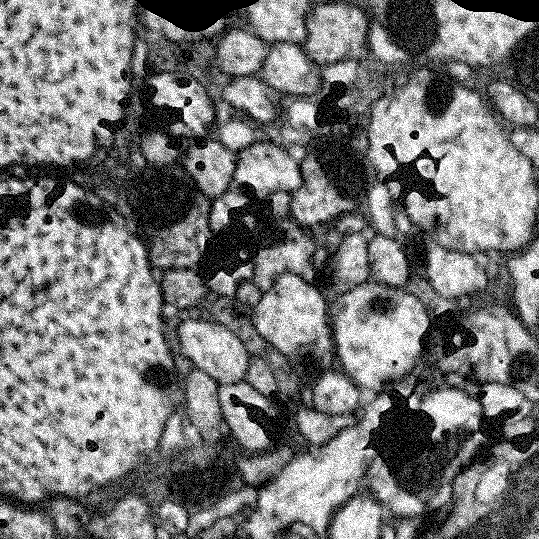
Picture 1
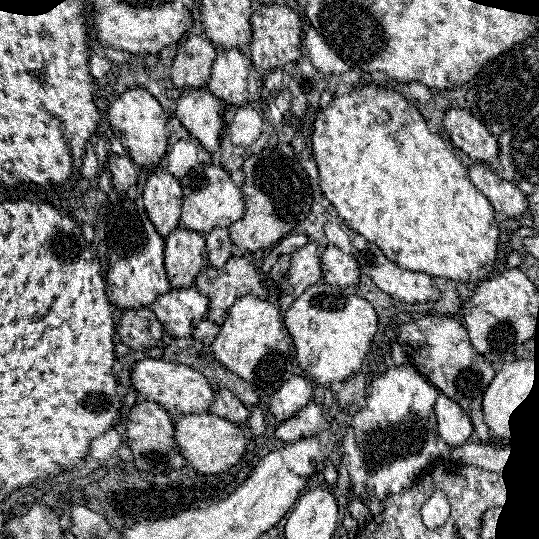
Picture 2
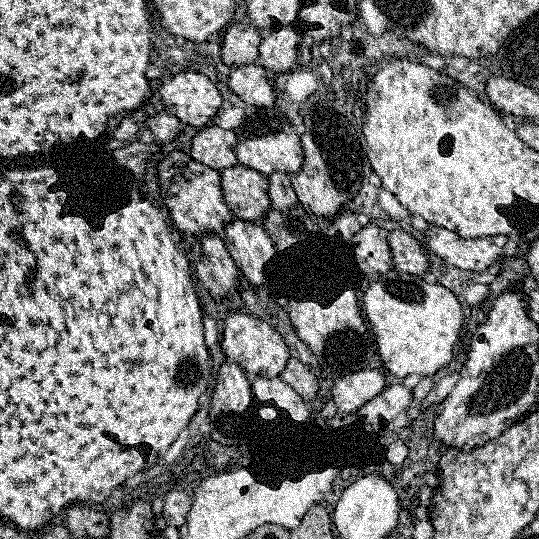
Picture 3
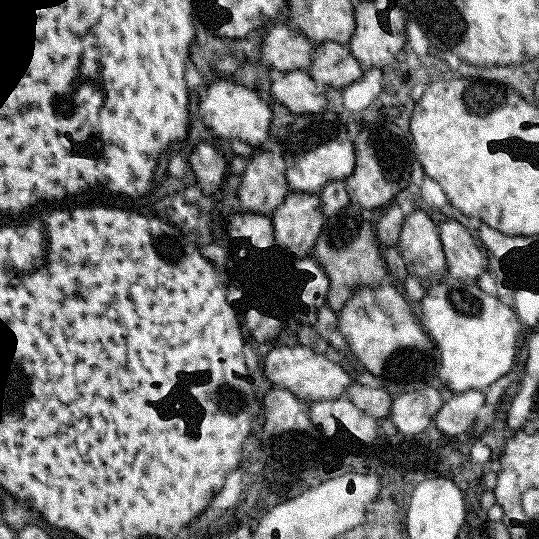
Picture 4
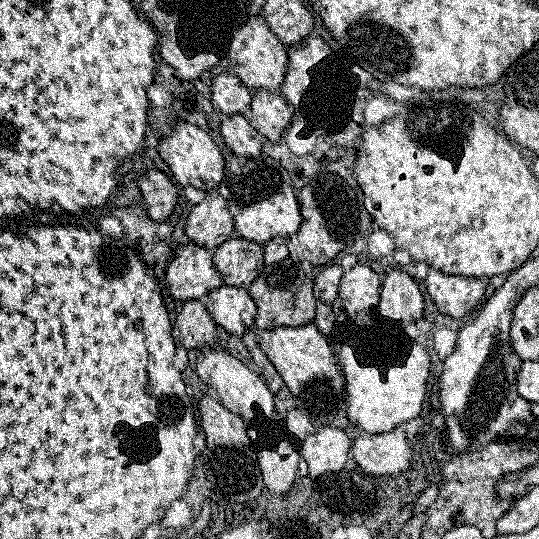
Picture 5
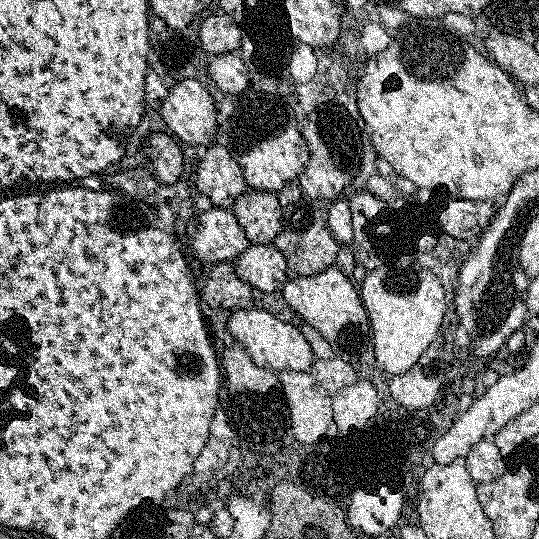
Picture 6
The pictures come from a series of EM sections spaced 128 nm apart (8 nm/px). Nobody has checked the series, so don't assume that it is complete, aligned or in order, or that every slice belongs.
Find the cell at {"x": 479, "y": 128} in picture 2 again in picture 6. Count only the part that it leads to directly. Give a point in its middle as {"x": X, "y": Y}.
{"x": 523, "y": 61}

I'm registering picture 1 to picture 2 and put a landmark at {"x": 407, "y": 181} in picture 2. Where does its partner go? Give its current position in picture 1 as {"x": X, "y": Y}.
{"x": 452, "y": 158}

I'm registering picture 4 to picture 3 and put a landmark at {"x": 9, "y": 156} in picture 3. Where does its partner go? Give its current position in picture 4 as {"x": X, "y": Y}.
{"x": 68, "y": 190}

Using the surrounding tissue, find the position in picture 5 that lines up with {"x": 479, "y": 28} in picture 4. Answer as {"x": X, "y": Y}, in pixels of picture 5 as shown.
{"x": 428, "y": 49}

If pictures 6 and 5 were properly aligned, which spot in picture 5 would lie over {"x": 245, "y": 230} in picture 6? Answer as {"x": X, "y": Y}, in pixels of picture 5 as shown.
{"x": 222, "y": 276}

